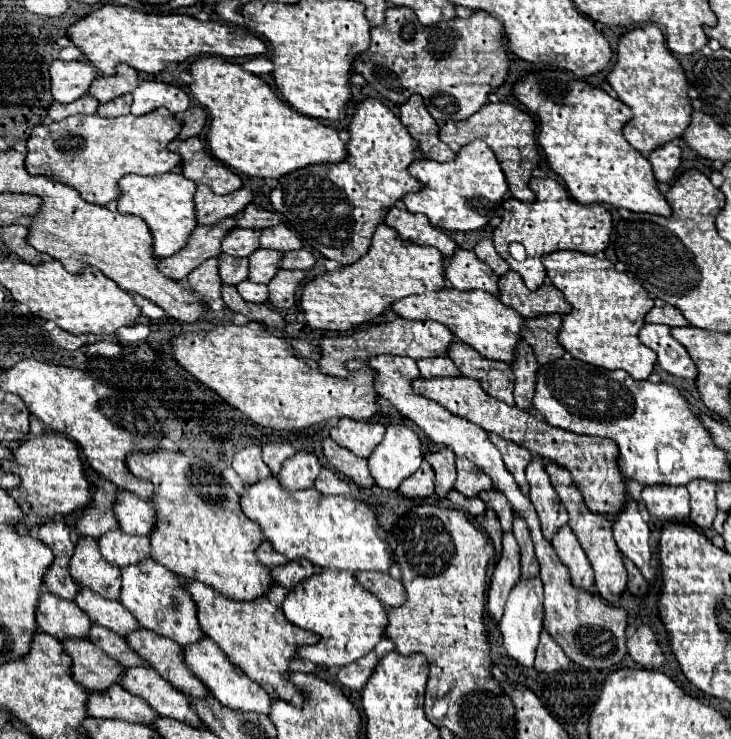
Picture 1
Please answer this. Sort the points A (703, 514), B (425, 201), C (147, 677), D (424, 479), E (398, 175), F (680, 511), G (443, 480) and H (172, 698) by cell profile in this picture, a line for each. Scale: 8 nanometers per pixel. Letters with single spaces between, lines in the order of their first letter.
A
B
C H
D
E
F
G

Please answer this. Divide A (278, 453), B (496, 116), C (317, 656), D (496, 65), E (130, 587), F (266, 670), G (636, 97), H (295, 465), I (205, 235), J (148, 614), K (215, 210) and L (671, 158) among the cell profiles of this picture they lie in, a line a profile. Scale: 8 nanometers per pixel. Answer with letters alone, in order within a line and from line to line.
A
B
C
D
E J
F
G
H
I
K
L

